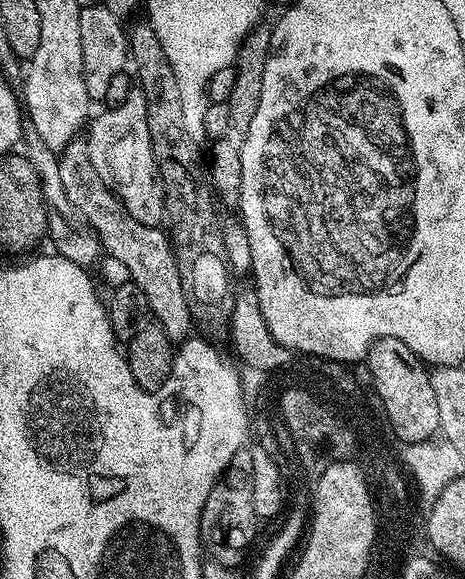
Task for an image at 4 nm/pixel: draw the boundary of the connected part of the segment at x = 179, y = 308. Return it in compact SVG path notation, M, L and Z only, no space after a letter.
M84 140L72 141L66 149L60 150L59 179L63 182L63 191L67 191L67 199L71 199L71 207L83 215L83 219L101 240L102 250L108 256L119 259L130 271L130 281L136 283L139 291L143 291L152 320L161 324L170 341L184 342L190 336L189 328L194 328L195 322L187 307L187 295L179 279L179 267L166 230L155 225L144 225L131 216L131 211L123 207L107 183L99 179L99 171L95 171L91 163Z

